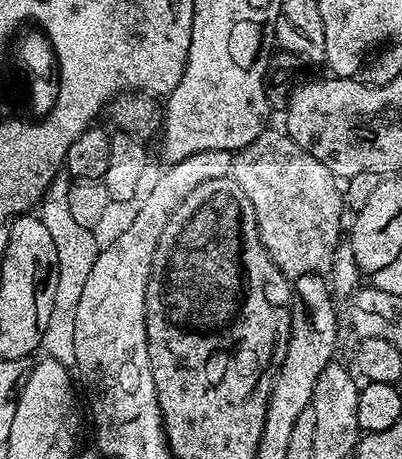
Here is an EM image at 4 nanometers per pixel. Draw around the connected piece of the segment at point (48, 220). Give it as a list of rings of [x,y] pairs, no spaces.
[[[61,170],[50,182],[50,186],[40,197],[38,215],[42,226],[50,230],[50,238],[54,238],[54,250],[58,250],[58,286],[54,286],[54,310],[50,310],[50,319],[45,332],[42,333],[40,348],[44,356],[62,362],[70,370],[75,369],[74,362],[74,318],[78,311],[78,302],[82,299],[82,290],[86,286],[86,277],[94,267],[102,247],[96,241],[97,233],[83,227],[73,219],[69,209],[69,193],[71,183],[67,171]]]

